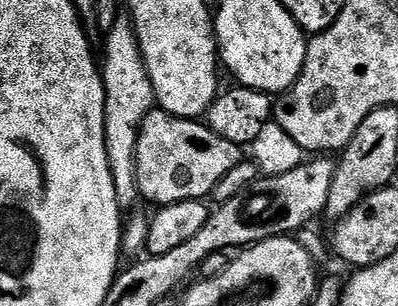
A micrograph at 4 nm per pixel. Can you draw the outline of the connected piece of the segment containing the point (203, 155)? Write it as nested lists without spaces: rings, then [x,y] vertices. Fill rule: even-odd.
[[[153,110],[146,114],[140,127],[136,143],[136,186],[141,197],[144,196],[155,206],[177,204],[187,200],[204,200],[242,162],[241,145],[224,140],[207,123],[199,119],[183,120],[181,116],[171,116],[163,110]]]

